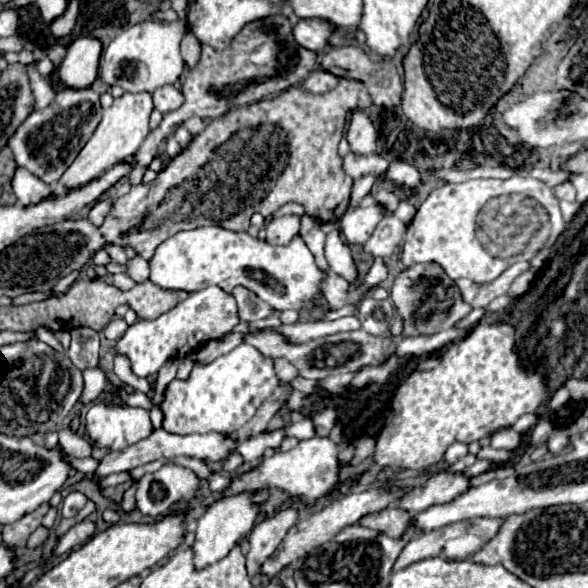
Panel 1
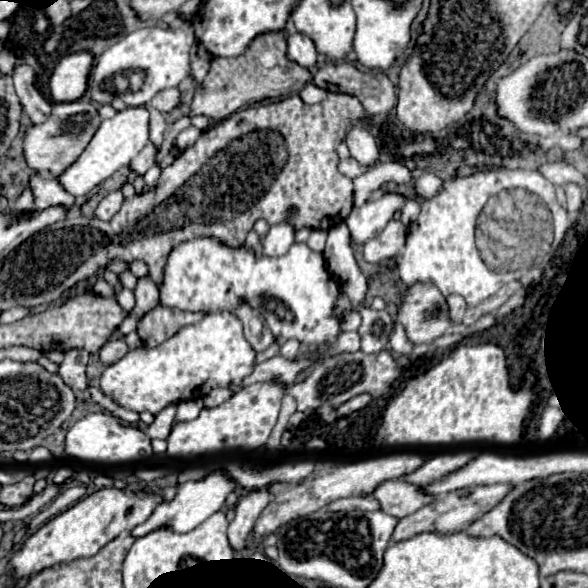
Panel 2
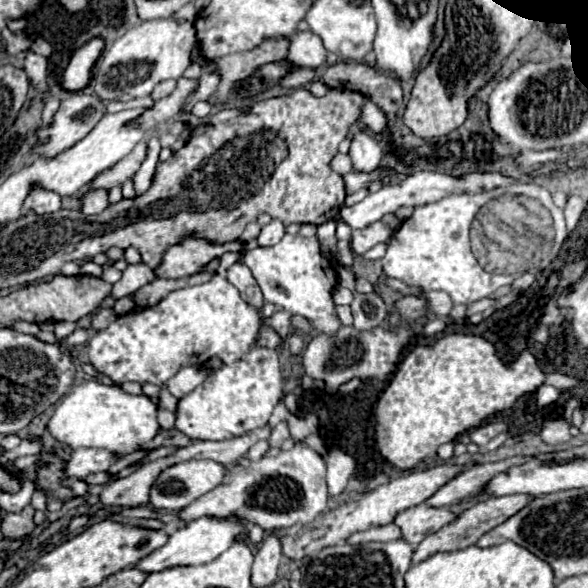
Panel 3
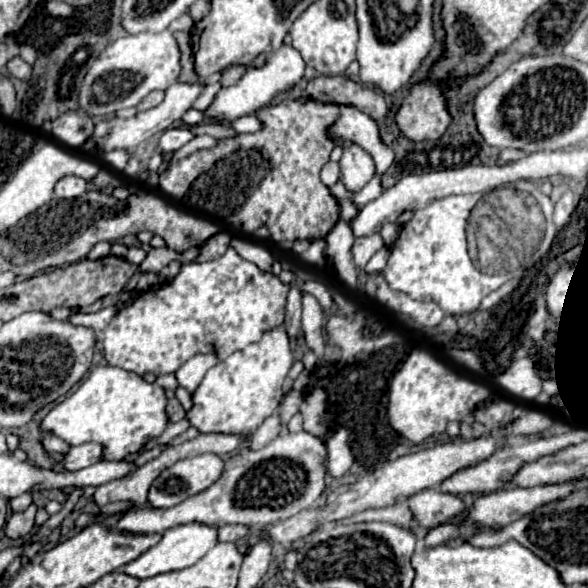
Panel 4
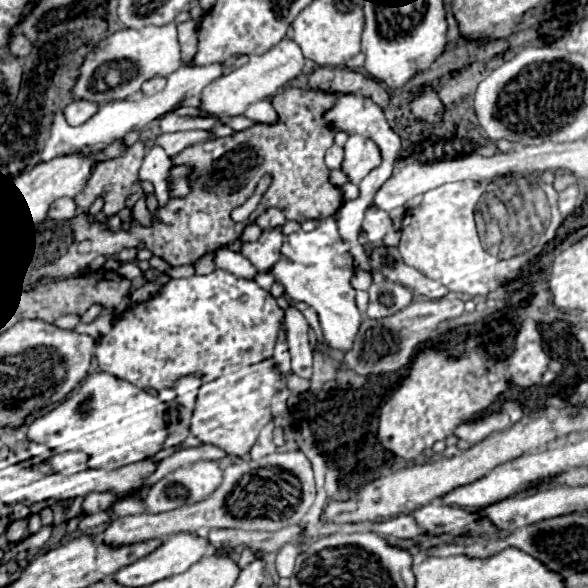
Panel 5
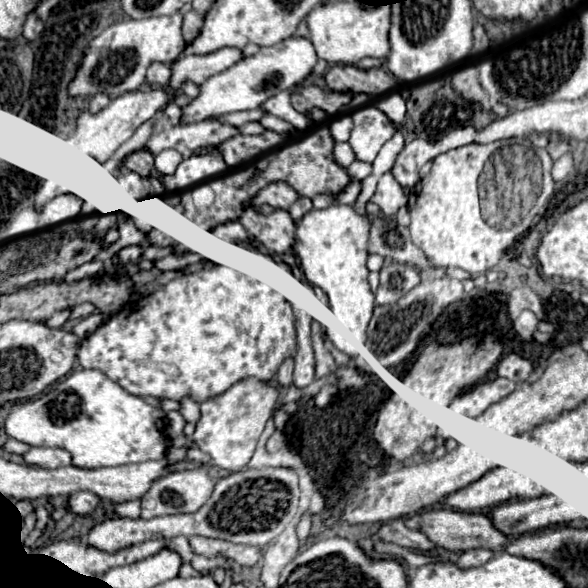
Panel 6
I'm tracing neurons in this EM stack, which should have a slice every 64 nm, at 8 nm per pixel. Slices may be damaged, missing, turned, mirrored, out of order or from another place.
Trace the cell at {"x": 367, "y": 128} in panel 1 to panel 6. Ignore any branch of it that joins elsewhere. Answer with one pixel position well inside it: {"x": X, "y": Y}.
{"x": 373, "y": 128}

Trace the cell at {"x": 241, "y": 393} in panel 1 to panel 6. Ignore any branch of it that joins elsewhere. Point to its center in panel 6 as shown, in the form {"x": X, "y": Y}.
{"x": 231, "y": 427}

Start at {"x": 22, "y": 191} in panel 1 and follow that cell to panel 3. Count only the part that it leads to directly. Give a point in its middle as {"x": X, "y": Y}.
{"x": 43, "y": 202}

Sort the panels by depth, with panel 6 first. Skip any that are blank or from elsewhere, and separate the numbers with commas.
6, 5, 4, 3, 2, 1

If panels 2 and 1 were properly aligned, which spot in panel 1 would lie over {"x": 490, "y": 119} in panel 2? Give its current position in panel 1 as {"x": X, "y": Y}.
{"x": 490, "y": 133}

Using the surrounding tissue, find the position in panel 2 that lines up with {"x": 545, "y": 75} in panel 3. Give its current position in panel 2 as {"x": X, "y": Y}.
{"x": 548, "y": 61}

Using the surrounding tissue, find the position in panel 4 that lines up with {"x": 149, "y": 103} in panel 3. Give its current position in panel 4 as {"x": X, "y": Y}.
{"x": 143, "y": 117}

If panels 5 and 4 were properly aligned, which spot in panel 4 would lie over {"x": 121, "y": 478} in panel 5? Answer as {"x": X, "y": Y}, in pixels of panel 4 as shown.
{"x": 124, "y": 471}

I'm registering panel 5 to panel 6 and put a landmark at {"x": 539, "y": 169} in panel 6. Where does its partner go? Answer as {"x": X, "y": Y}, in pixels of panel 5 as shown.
{"x": 544, "y": 201}

